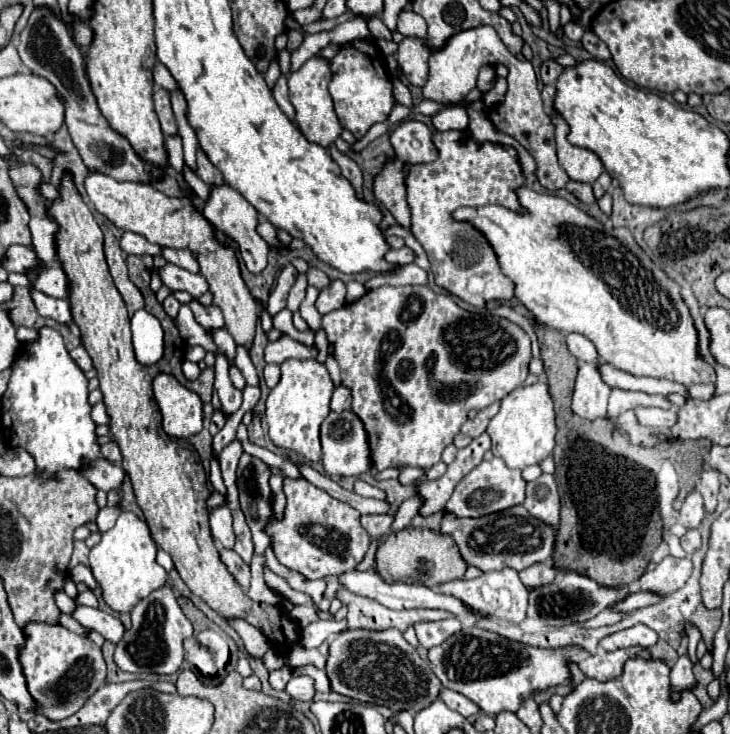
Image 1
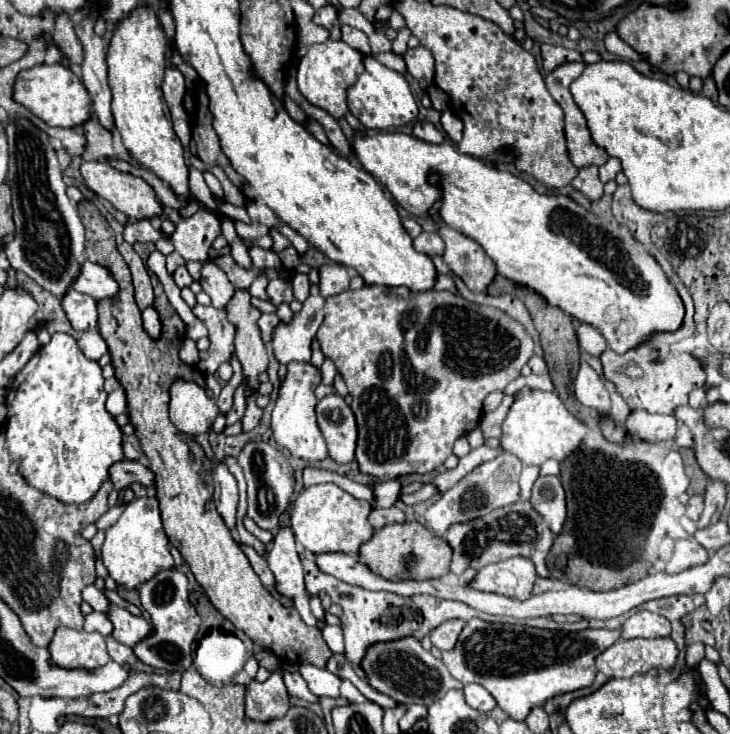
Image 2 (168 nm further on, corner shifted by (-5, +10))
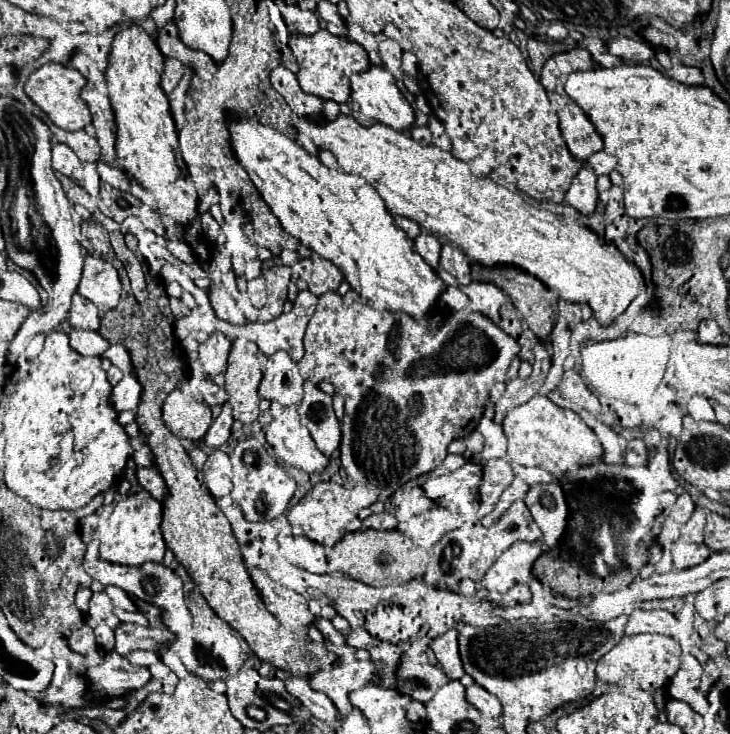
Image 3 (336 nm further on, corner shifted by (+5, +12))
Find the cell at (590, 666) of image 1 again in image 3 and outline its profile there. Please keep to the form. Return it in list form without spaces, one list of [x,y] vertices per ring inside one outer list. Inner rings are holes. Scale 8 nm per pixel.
[[[636,634],[622,636],[622,640],[606,652],[596,664],[596,676],[602,682],[618,684],[624,688],[642,688],[642,690],[658,690],[662,688],[678,670],[682,658],[682,650],[678,642],[664,634]]]

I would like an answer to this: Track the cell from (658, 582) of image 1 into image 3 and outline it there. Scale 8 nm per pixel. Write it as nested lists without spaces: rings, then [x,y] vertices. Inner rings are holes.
[[[674,542],[670,546],[670,554],[672,554],[672,564],[676,570],[684,570],[684,568],[692,568],[700,562],[704,562],[712,550],[706,544],[684,544],[684,542]]]

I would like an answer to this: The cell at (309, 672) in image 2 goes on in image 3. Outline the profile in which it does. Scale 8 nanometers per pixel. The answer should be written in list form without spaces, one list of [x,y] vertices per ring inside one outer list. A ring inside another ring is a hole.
[[[354,660],[348,664],[324,666],[308,680],[314,690],[324,692],[334,702],[338,712],[342,716],[346,716],[348,712],[352,712],[352,704],[350,704],[348,696],[354,690],[358,690],[360,686],[376,682],[376,668],[374,668],[374,662],[370,662],[370,660],[366,660],[366,662]]]

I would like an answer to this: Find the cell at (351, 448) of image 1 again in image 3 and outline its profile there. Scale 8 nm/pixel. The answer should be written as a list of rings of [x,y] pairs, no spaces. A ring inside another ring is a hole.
[[[310,380],[304,382],[304,398],[300,402],[298,414],[302,424],[310,430],[310,436],[314,438],[318,450],[326,456],[330,456],[342,440],[340,420],[334,414],[332,398],[318,390],[316,384]]]

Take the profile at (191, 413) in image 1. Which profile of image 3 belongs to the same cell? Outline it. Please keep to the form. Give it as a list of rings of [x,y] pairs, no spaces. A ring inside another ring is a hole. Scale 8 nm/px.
[[[180,388],[166,396],[162,406],[162,420],[176,436],[192,442],[200,440],[212,422],[210,406],[184,394]]]

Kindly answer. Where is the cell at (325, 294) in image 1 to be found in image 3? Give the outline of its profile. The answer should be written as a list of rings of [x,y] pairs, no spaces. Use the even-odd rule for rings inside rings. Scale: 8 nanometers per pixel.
[[[316,252],[296,260],[292,264],[292,272],[298,274],[308,284],[308,290],[316,296],[322,296],[324,292],[336,290],[344,278],[342,272],[330,260],[322,258]]]

